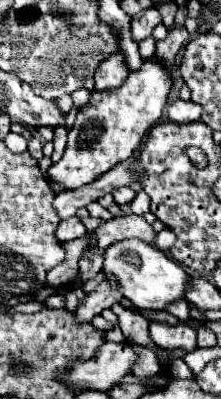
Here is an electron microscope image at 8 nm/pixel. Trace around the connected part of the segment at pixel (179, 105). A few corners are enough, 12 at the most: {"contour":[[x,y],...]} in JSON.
{"contour":[[175,99],[167,107],[173,123],[195,123],[201,117],[199,105]]}

